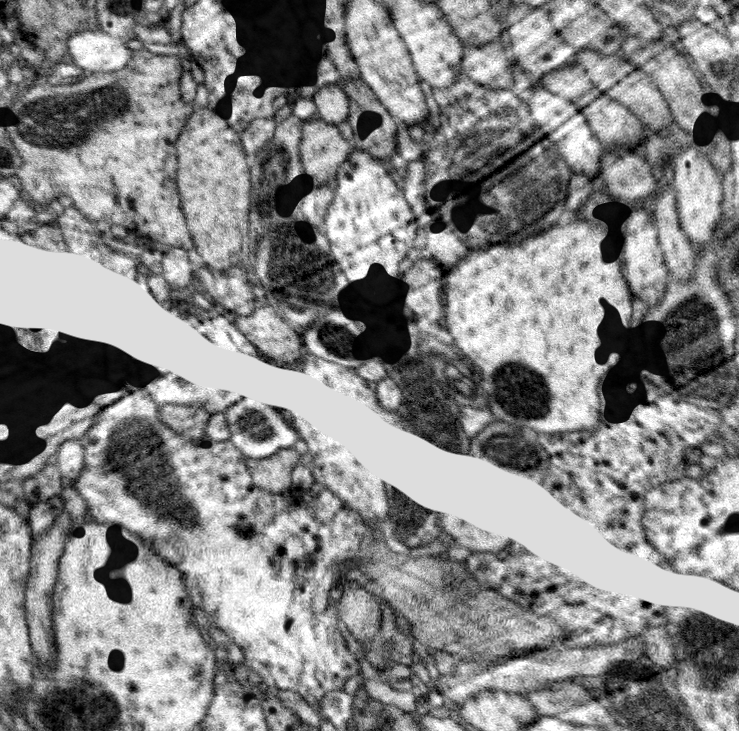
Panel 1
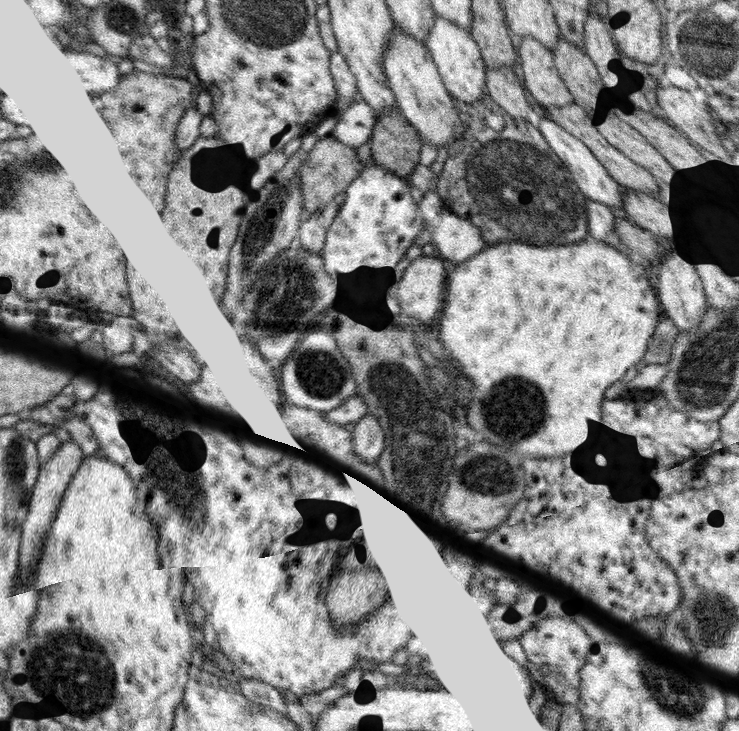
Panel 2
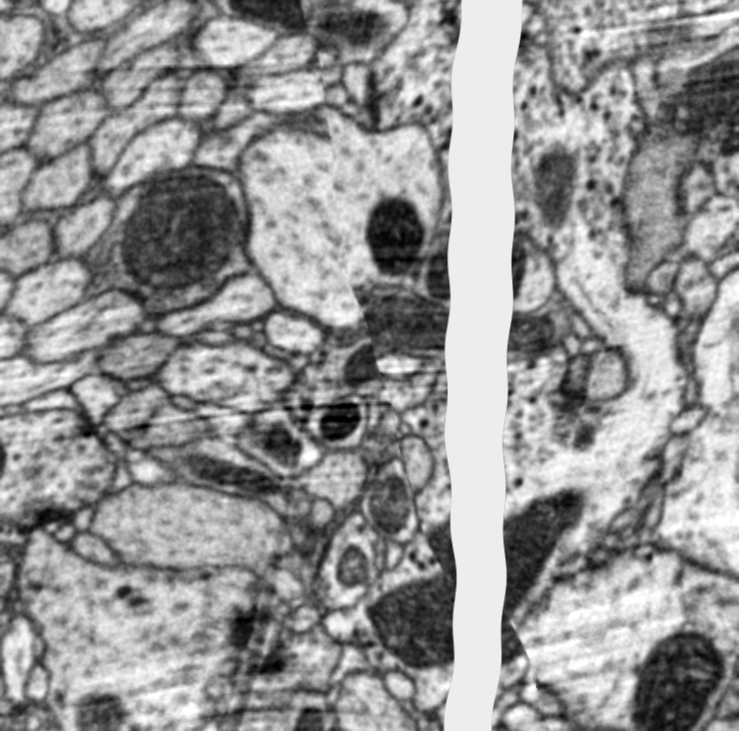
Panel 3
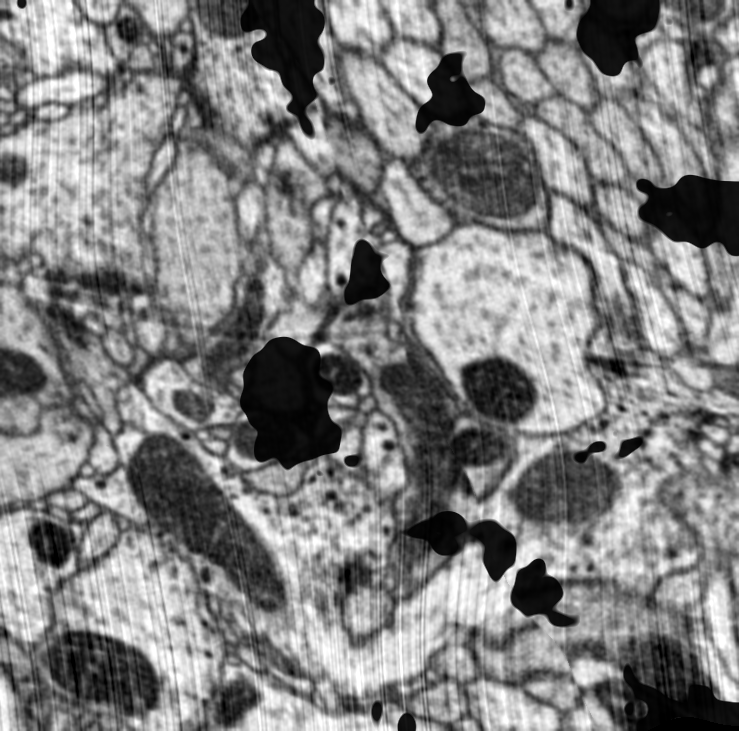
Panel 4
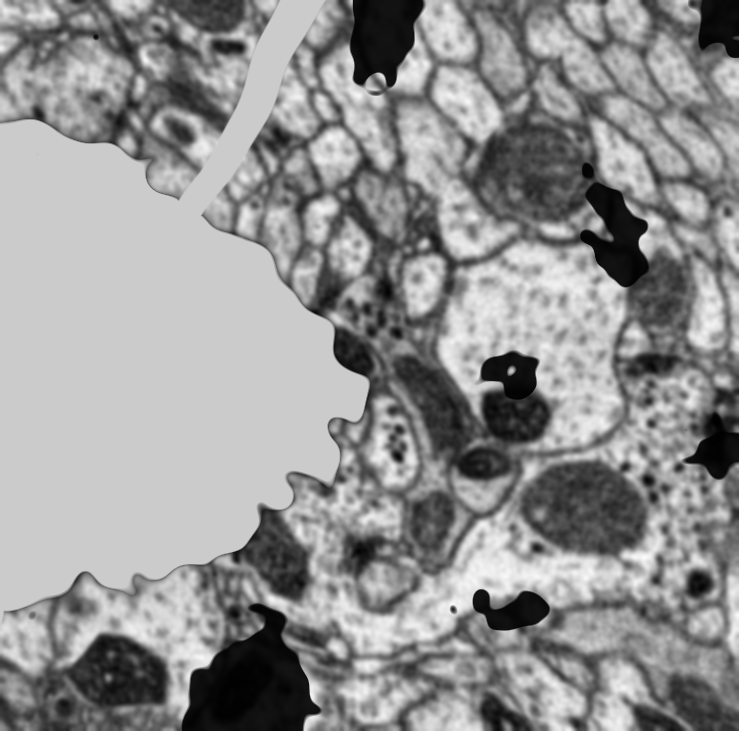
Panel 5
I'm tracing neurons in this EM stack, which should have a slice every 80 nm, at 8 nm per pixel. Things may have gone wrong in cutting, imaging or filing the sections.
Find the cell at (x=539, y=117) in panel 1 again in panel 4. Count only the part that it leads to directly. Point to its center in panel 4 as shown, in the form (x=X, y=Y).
(x=562, y=167)

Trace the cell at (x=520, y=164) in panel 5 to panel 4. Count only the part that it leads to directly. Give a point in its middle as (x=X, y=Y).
(x=484, y=175)

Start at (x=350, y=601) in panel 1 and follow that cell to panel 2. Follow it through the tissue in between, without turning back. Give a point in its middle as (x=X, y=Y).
(x=353, y=599)

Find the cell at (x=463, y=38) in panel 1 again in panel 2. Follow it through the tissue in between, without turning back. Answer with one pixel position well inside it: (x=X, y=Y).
(x=488, y=28)

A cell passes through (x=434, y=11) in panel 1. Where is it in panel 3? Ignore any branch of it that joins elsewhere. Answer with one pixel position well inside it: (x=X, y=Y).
(x=39, y=295)

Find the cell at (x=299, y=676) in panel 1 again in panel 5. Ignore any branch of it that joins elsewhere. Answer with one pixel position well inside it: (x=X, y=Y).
(x=638, y=514)

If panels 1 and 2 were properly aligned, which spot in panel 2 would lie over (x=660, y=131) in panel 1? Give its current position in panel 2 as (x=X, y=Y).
(x=660, y=174)

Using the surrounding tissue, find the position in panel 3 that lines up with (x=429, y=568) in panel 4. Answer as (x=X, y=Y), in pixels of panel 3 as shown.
(x=574, y=321)

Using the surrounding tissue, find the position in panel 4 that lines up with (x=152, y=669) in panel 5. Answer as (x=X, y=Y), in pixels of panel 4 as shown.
(x=129, y=670)

